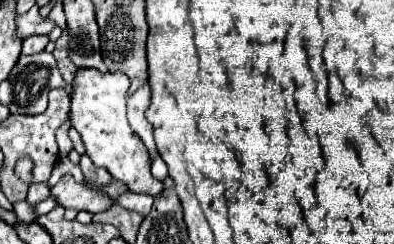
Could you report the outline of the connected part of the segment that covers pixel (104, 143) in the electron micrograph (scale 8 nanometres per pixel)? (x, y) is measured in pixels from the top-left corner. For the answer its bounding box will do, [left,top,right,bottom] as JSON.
[71,68,163,196]

